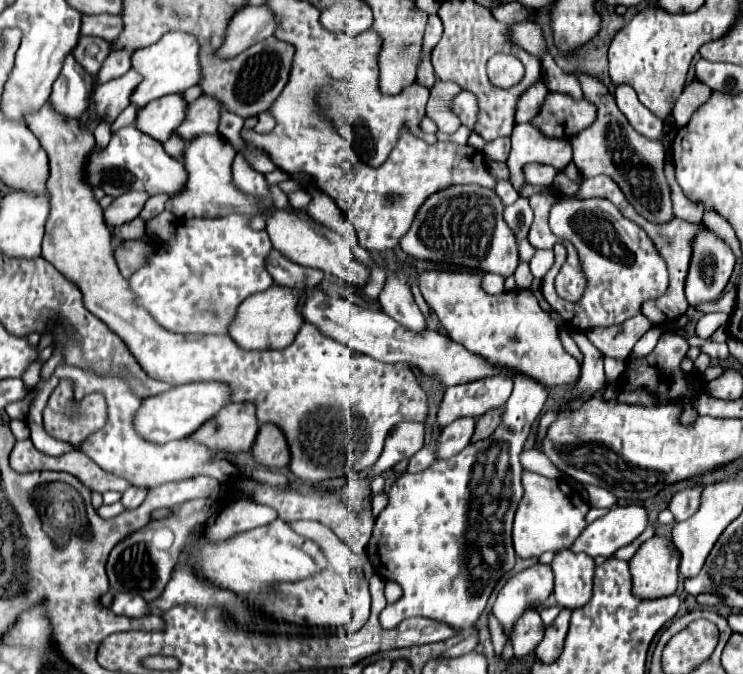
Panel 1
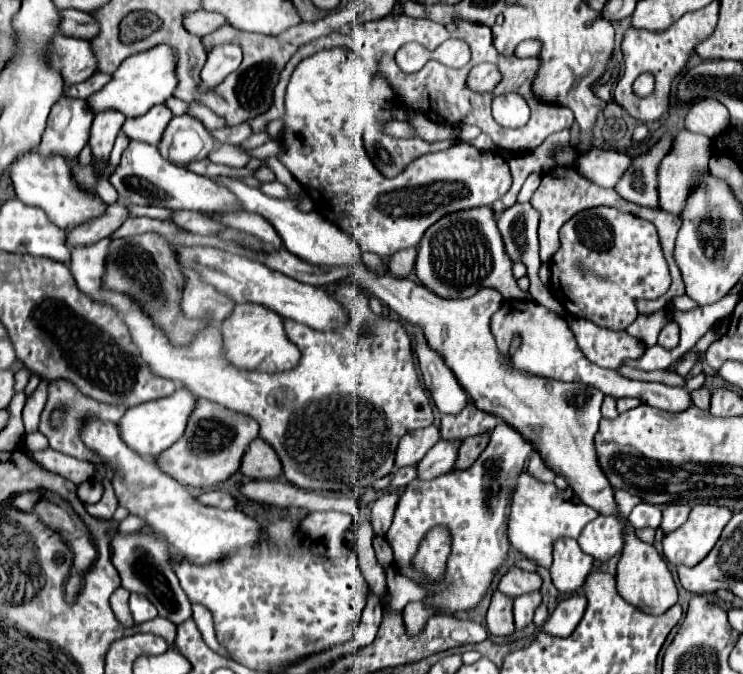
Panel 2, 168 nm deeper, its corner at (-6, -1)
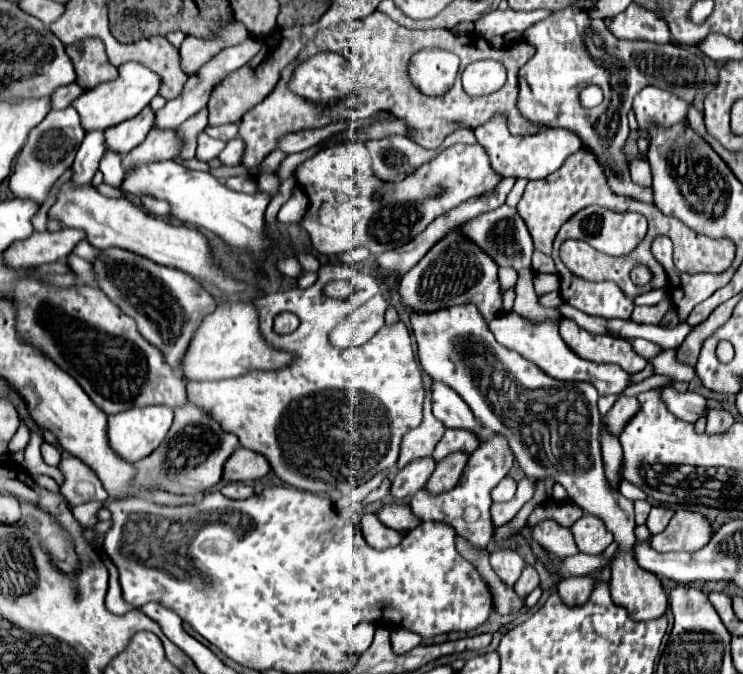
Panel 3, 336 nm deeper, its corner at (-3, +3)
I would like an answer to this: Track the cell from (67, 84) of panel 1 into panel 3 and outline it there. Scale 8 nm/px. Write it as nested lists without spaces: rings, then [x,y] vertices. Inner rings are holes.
[[[68,106],[66,110],[50,110],[46,120],[42,120],[42,124],[38,124],[18,160],[16,160],[16,168],[10,174],[10,190],[16,198],[30,198],[30,200],[38,200],[38,204],[42,204],[48,196],[48,190],[52,188],[52,184],[64,176],[64,172],[72,166],[74,156],[78,152],[78,144],[84,138],[84,128],[80,124],[80,116],[76,112],[74,106]]]

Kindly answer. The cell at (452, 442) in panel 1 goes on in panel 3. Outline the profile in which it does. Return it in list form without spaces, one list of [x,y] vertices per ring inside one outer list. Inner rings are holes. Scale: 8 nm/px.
[[[426,456],[426,458],[418,458],[418,460],[410,462],[408,466],[404,466],[402,470],[398,470],[392,480],[392,496],[396,500],[402,500],[402,498],[408,498],[414,492],[418,492],[418,488],[424,488],[428,478],[432,476],[434,468],[436,468],[434,458]]]

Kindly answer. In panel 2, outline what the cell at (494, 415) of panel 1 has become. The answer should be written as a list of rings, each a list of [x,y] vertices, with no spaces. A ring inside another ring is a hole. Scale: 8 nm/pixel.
[[[489,434],[473,436],[469,440],[463,440],[461,446],[459,446],[459,454],[457,454],[457,462],[455,462],[453,470],[465,470],[465,468],[469,468],[479,458],[479,454],[485,450],[487,442],[489,442]]]

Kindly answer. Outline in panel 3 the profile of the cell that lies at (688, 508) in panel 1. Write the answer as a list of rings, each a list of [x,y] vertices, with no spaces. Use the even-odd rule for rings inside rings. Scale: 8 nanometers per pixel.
[[[652,506],[652,512],[650,512],[648,520],[646,520],[646,526],[648,526],[648,530],[652,534],[658,534],[668,526],[672,516],[674,516],[674,510],[664,508],[664,506]]]

